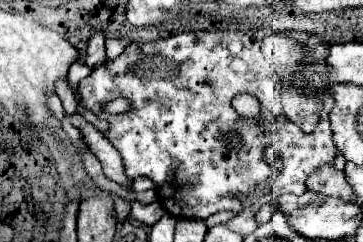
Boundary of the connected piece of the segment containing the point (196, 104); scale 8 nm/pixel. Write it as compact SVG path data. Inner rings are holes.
M258 28L258 30L230 30L230 32L186 32L178 36L170 36L166 40L146 42L146 44L130 44L128 50L116 58L116 68L96 66L88 78L82 78L78 82L78 96L80 104L94 112L98 118L104 118L110 122L108 140L114 144L114 148L122 154L124 160L124 172L128 178L148 176L158 184L158 194L166 190L166 200L162 200L162 206L168 214L176 218L196 218L206 220L210 214L216 214L220 210L242 210L242 202L234 198L234 194L250 194L254 208L258 210L266 198L258 198L254 192L254 186L264 184L272 178L274 184L274 198L278 198L284 192L290 194L302 194L306 192L304 176L314 172L318 166L334 158L332 154L308 154L304 152L302 164L298 162L292 166L292 174L280 174L273 170L266 162L264 150L266 144L260 126L246 116L240 116L232 108L232 98L236 94L246 92L246 84L252 82L252 76L270 76L270 64L262 56L262 40L268 36L270 30ZM124 96L132 102L132 110L116 116L102 112L100 104L112 98ZM228 134L238 134L242 148L240 150L226 150L228 148Z

